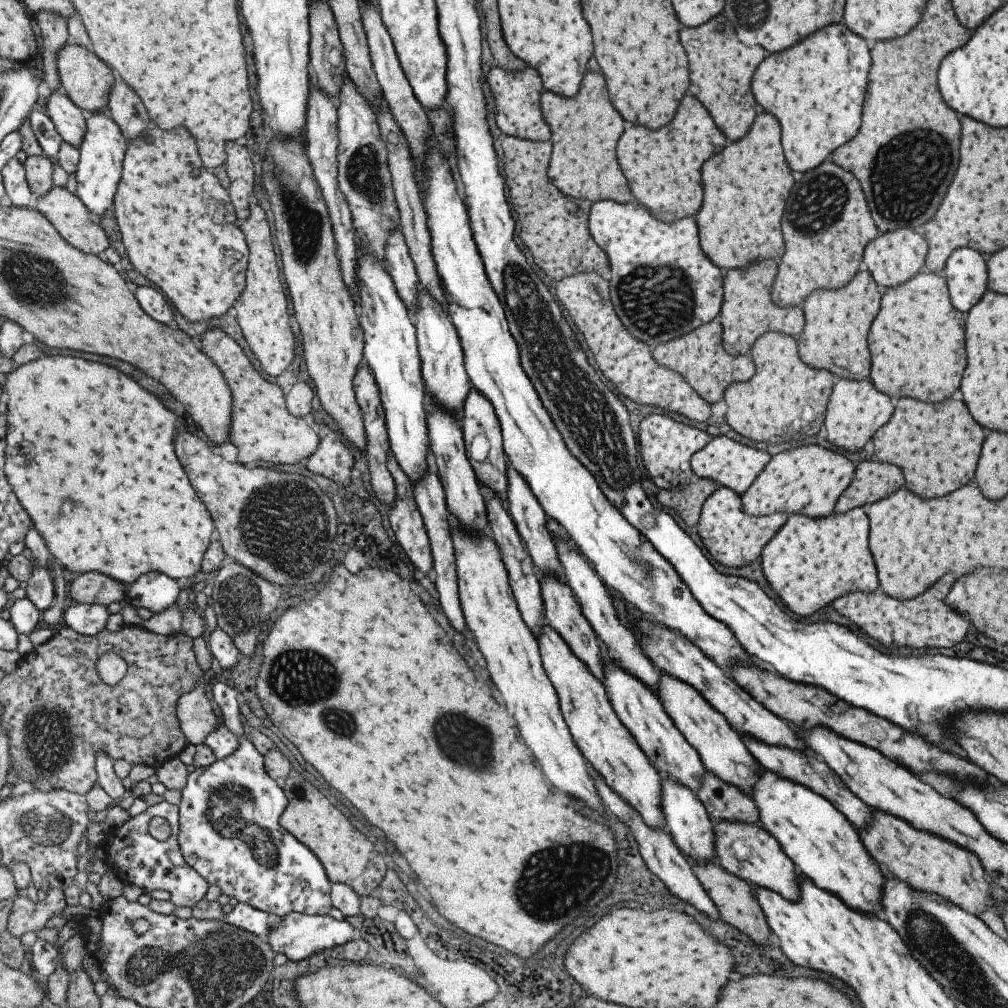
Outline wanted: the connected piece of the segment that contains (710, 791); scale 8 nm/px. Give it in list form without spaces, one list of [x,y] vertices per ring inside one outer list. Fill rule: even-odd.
[[[706,772],[695,795],[713,821],[739,821],[759,826],[759,811],[752,798],[715,775]]]

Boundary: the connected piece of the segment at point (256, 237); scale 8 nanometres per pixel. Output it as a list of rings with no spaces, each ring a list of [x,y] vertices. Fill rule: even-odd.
[[[249,206],[249,216],[239,228],[244,234],[248,248],[248,261],[246,262],[246,277],[244,287],[232,307],[235,309],[235,320],[241,329],[245,342],[249,345],[255,358],[259,360],[260,367],[269,376],[279,376],[288,369],[293,360],[293,346],[295,340],[289,329],[289,316],[287,315],[287,300],[283,294],[283,286],[277,275],[277,258],[273,253],[271,234],[265,220],[265,214],[259,206]]]

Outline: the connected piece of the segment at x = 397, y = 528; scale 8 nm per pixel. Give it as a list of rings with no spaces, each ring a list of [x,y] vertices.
[[[388,453],[386,462],[387,470],[391,473],[394,480],[395,500],[392,508],[388,511],[388,520],[391,530],[399,543],[399,546],[405,552],[407,558],[413,564],[416,575],[426,575],[427,572],[432,572],[432,556],[430,553],[430,544],[428,543],[428,536],[426,535],[420,512],[417,510],[417,505],[414,501],[414,494],[412,493],[412,484],[409,482],[405,473],[399,468],[396,460]]]

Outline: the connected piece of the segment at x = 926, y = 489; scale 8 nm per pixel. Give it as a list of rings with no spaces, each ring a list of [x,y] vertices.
[[[901,398],[895,404],[891,420],[880,426],[870,438],[873,459],[899,466],[905,488],[921,498],[945,496],[973,478],[983,430],[973,422],[961,400],[945,400],[943,404],[925,404],[911,398]]]

